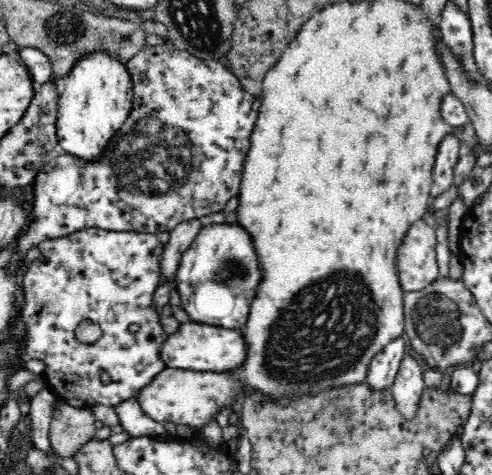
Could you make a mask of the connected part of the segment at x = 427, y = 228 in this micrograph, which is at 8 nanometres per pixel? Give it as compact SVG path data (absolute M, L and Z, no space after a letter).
M428 218L416 222L396 250L396 269L405 293L426 288L439 278L436 232Z

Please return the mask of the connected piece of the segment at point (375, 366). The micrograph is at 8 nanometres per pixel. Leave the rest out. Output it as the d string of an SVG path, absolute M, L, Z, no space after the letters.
M401 336L384 346L370 361L365 381L376 390L388 390L394 382L400 360L404 358L406 342Z

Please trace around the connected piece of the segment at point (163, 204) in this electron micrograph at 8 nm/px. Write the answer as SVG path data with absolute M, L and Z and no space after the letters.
M166 40L162 45L146 45L144 48L125 62L129 75L134 85L133 107L128 115L126 122L110 138L108 146L104 146L102 154L96 160L84 160L73 154L60 154L48 162L39 170L34 181L30 185L32 192L32 210L30 210L30 221L21 231L21 234L10 246L12 258L19 259L17 265L20 265L24 256L33 248L39 248L42 242L54 240L56 238L66 238L78 230L96 228L108 231L139 231L140 233L158 234L161 232L171 233L177 228L178 224L184 221L200 219L203 216L213 213L224 212L227 201L237 196L240 190L244 161L250 148L250 137L254 130L261 99L250 94L236 78L236 75L229 72L219 61L200 60L192 54L176 49L172 41Z

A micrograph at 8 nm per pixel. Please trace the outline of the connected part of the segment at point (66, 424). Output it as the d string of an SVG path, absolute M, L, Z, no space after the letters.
M57 401L58 411L49 428L49 439L58 456L71 456L76 448L96 434L96 422L92 410L74 408Z

